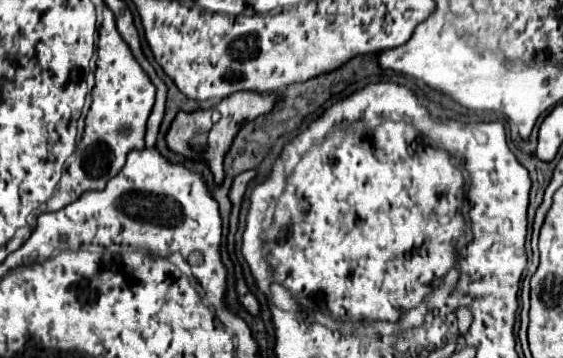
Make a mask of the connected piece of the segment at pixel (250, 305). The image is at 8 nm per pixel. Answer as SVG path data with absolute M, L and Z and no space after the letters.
M243 294L243 296L239 296L239 304L249 312L249 314L257 314L259 312L259 302L257 302L257 298L253 296L253 294Z

